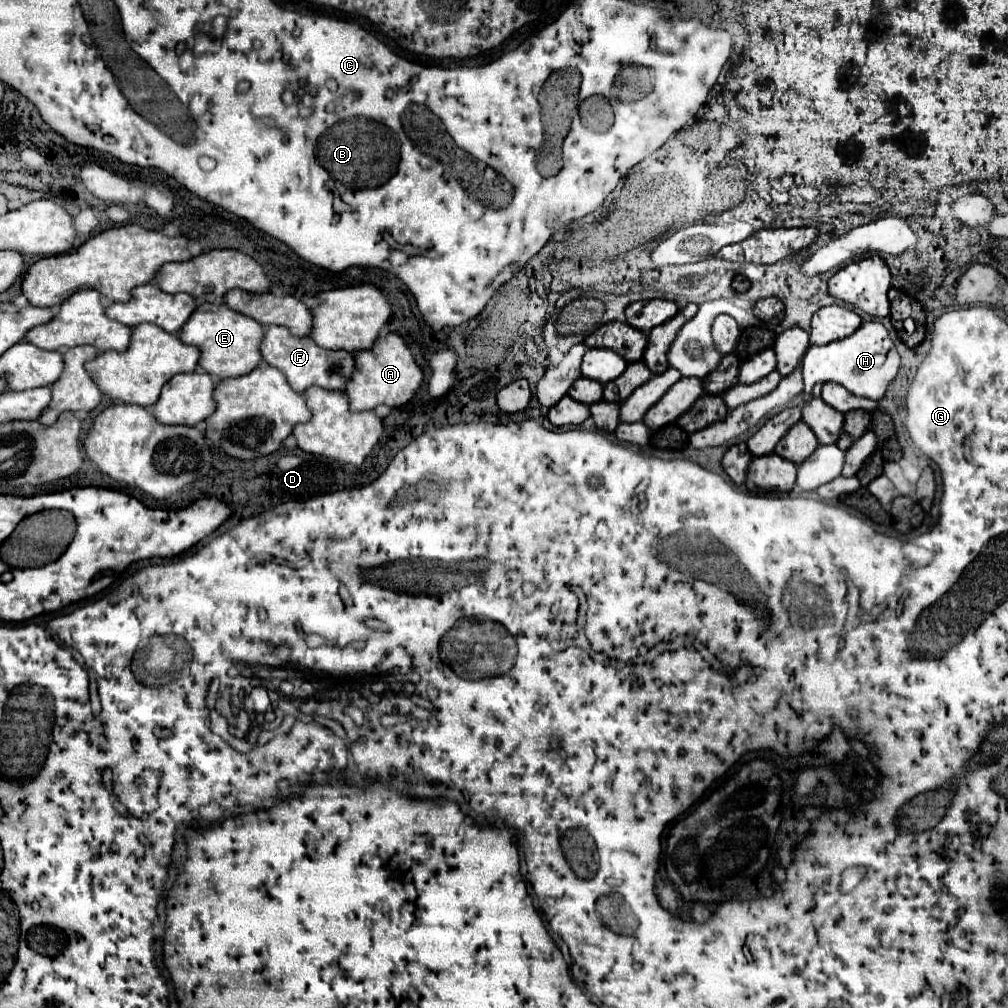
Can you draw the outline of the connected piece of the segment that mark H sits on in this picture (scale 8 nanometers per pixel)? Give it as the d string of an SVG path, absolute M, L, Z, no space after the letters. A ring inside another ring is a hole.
M879 321L863 323L853 335L827 343L811 345L803 357L803 379L805 379L805 403L811 399L811 389L815 383L839 383L849 389L853 395L863 395L867 399L883 399L887 387L897 377L899 371L899 353L889 337L889 331Z

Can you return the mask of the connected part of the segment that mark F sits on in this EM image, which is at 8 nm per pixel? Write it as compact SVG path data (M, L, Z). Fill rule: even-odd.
M271 325L265 331L263 347L261 347L263 359L271 367L279 367L279 371L285 373L289 385L297 393L305 393L307 387L323 387L327 391L343 391L351 379L351 373L355 369L355 355L349 351L331 351L319 347L311 337L295 337L287 331L287 327Z

